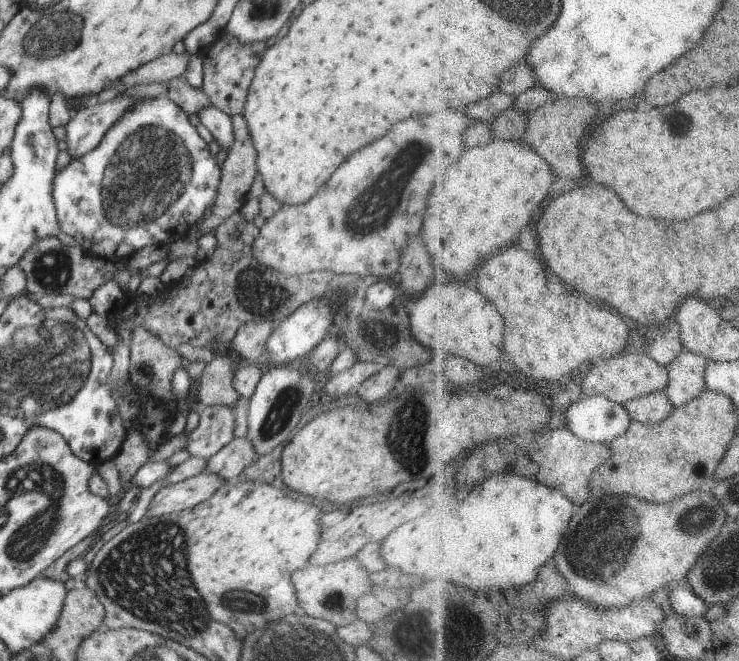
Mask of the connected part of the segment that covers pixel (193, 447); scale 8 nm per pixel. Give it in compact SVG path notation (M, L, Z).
M226 405L200 408L198 426L189 434L186 447L192 457L209 459L234 440L233 409Z

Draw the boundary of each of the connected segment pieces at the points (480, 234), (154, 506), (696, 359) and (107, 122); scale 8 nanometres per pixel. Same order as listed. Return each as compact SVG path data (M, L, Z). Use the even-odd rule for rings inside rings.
M496 140L490 146L468 149L464 158L450 169L449 174L446 186L444 182L432 186L432 196L424 220L424 242L432 256L432 264L438 264L438 268L444 268L446 264L448 272L458 274L460 281L466 280L464 274L472 272L488 256L495 256L500 248L505 250L514 245L522 230L532 222L534 210L538 210L550 196L552 184L558 182L554 166L524 140Z
M202 472L185 481L162 487L152 498L145 518L194 508L208 500L224 484L226 482L219 474Z
M688 347L669 367L671 381L666 388L675 408L689 405L702 396L707 388L707 373L712 359Z
M119 96L102 105L93 103L74 110L69 122L64 126L65 141L71 158L80 158L94 150L105 137L111 124L140 101L147 101L147 99L130 99Z

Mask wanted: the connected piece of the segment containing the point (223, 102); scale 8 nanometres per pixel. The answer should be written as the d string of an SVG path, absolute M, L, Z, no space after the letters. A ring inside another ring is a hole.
M225 29L218 32L216 40L203 49L206 58L204 58L201 89L209 98L212 106L231 117L233 115L244 115L257 64L261 61L267 48L266 41L254 41L246 44L240 42Z

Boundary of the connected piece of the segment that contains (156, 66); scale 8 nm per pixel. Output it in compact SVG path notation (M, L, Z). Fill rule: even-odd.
M170 53L153 61L147 62L144 66L127 72L117 80L114 86L140 86L140 84L152 84L152 82L167 82L183 78L183 73L188 64L188 53L176 55Z

